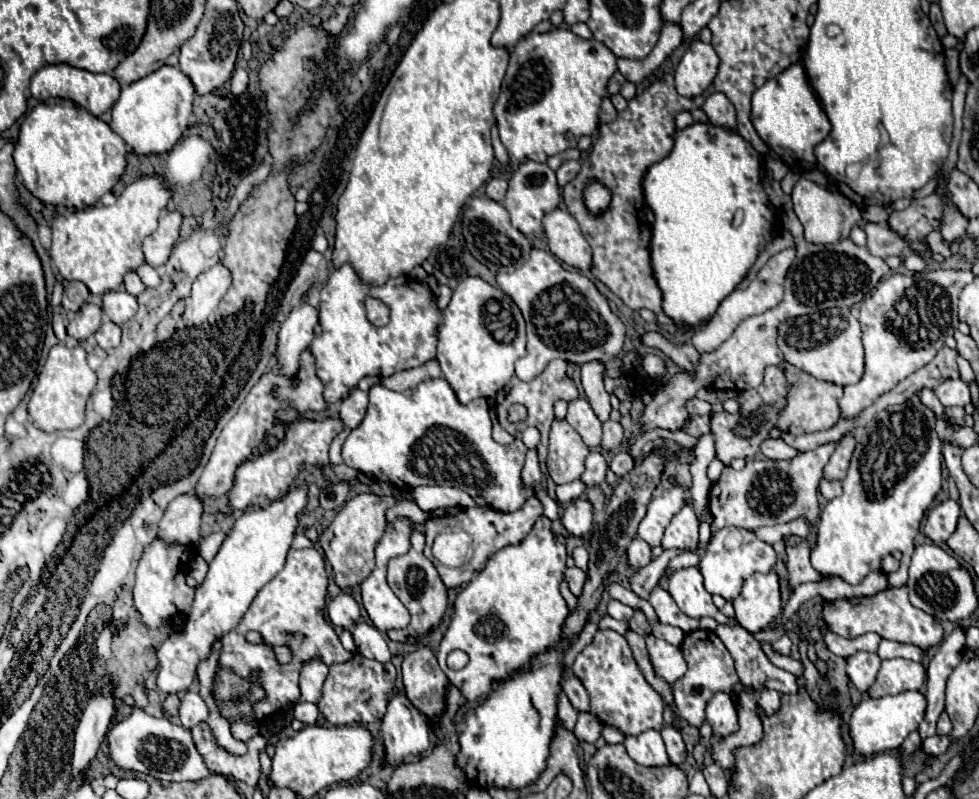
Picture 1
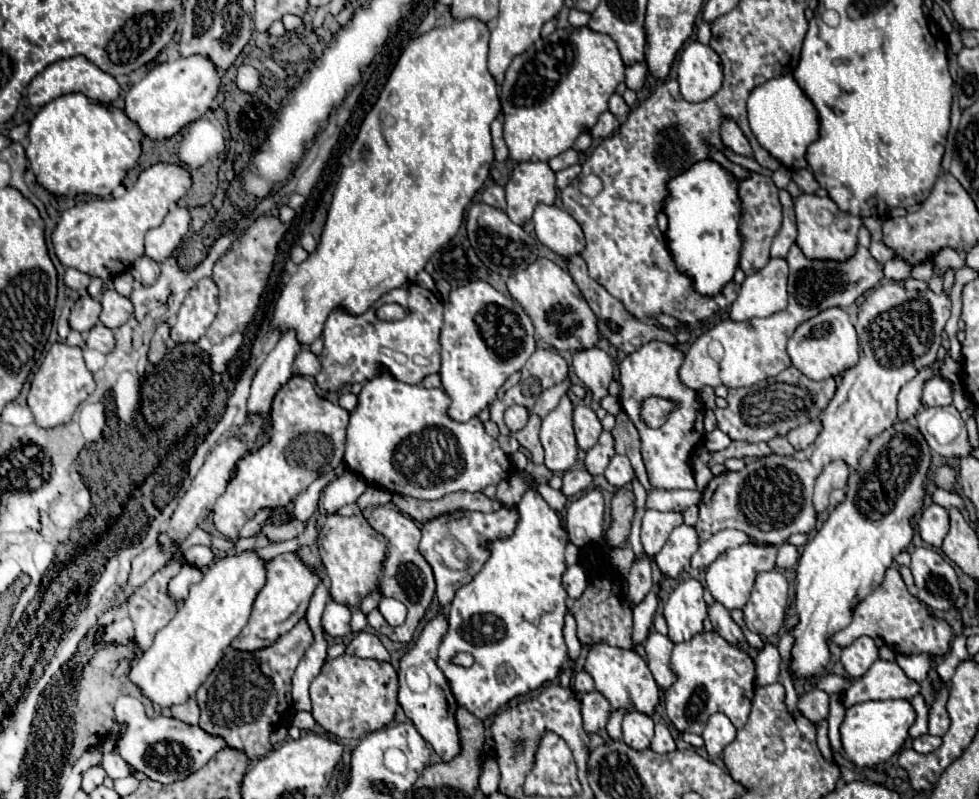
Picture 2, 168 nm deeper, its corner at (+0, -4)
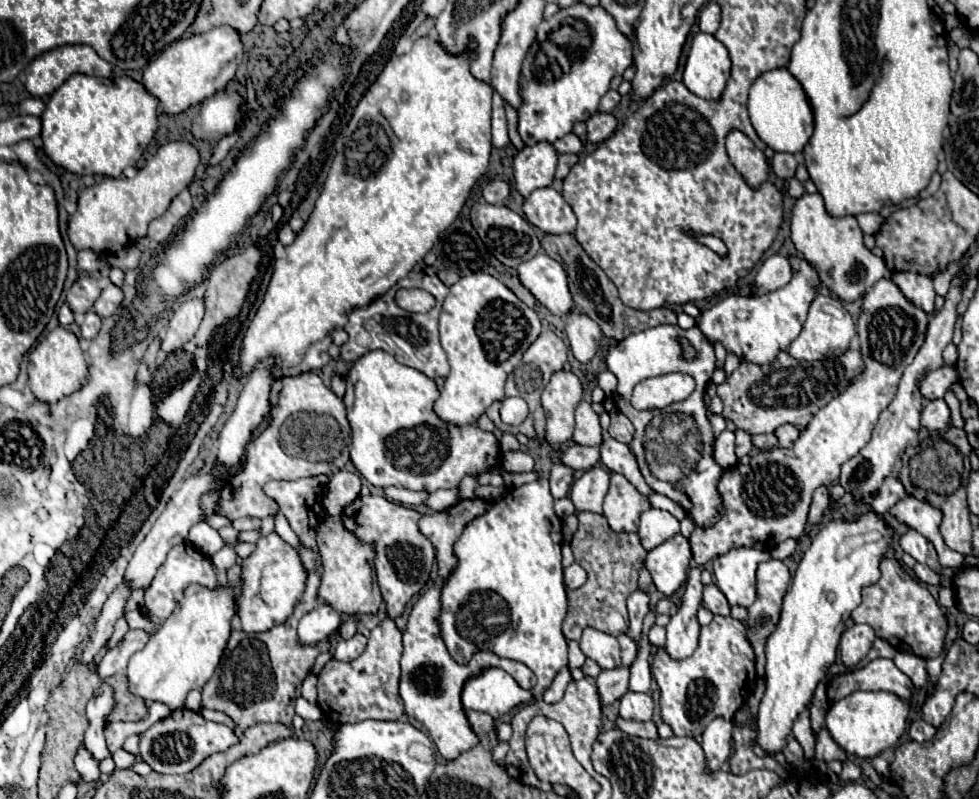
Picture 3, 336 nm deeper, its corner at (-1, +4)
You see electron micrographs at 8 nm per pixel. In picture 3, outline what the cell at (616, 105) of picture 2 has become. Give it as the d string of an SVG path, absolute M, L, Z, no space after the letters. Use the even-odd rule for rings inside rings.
M609 90L609 92L601 98L601 102L599 102L599 112L613 112L613 108L619 104L619 100L621 100L619 92L617 92L617 90Z

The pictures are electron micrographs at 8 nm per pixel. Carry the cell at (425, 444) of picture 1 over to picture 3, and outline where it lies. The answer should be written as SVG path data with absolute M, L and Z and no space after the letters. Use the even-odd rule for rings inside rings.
M371 350L353 362L349 370L349 388L343 398L347 406L347 420L351 424L353 444L351 444L351 462L361 472L361 476L377 486L397 486L407 490L427 490L435 492L439 488L457 488L465 474L479 476L487 472L493 464L499 464L499 446L491 432L481 432L477 424L455 428L439 420L433 412L433 402L439 396L439 390L431 378L423 372L399 364L391 354L383 350Z

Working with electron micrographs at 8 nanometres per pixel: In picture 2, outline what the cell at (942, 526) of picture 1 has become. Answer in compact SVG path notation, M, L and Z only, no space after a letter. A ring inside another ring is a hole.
M930 504L922 516L920 516L920 536L926 544L934 546L934 548L940 548L942 546L942 540L944 536L948 534L948 528L950 528L950 518L948 518L948 512L946 508L938 506L938 504Z

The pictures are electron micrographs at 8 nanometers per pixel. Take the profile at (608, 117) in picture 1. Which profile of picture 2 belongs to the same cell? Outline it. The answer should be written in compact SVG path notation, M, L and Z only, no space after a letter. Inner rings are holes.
M602 112L596 126L592 128L592 136L598 136L598 138L606 138L610 136L616 128L618 128L618 118L612 114L612 112Z

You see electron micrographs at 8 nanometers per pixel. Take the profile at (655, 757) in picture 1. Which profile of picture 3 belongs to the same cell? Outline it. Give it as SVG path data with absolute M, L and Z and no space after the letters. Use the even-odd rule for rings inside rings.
M625 692L621 698L621 706L619 706L619 714L625 720L651 720L653 716L653 700L649 694L641 694L641 692Z

